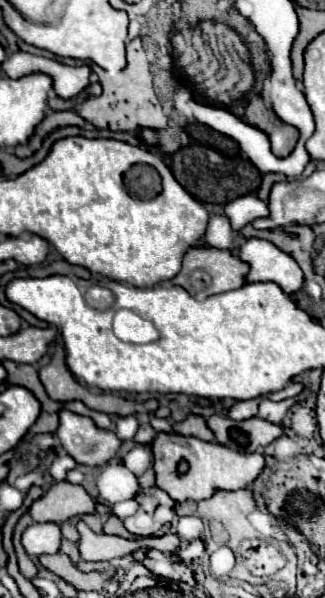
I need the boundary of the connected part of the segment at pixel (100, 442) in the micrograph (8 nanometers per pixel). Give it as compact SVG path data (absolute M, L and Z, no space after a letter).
M68 410L60 412L56 438L76 460L76 464L86 464L92 468L102 466L114 458L122 444L114 432L98 430L90 418L72 414Z

